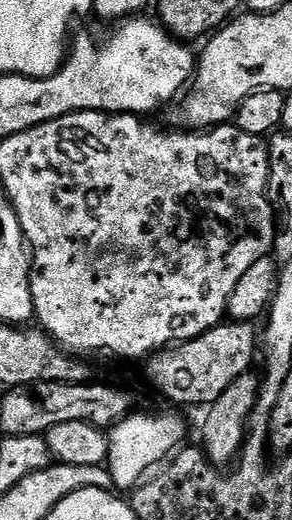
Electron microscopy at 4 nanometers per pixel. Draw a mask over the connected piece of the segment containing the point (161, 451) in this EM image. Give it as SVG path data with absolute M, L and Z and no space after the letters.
M159 412L156 416L135 415L128 414L124 420L111 425L107 432L107 463L105 467L107 473L113 478L115 488L119 490L121 488L127 488L126 490L138 488L148 473L158 469L186 441L183 439L187 436L187 428L183 425L181 417L174 416L171 412Z

